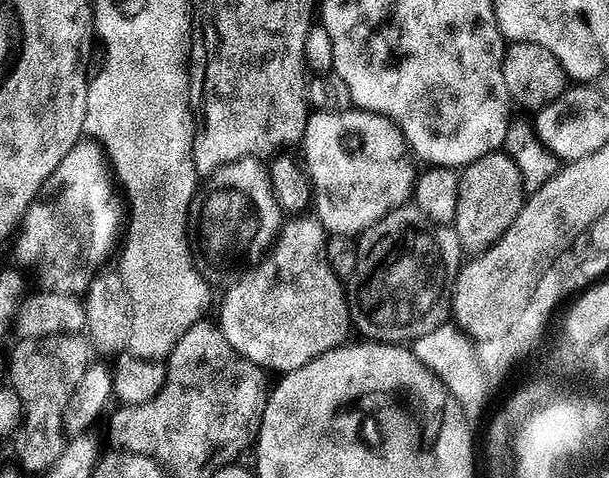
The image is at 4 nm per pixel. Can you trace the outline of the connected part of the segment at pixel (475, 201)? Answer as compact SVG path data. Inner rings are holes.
M506 152L486 153L481 159L477 159L471 165L466 166L459 173L457 215L455 216L455 224L453 226L457 231L457 239L460 245L463 246L468 254L478 255L486 251L493 243L502 241L509 223L513 223L513 219L517 219L524 200L523 180L513 163L513 159L508 157Z

